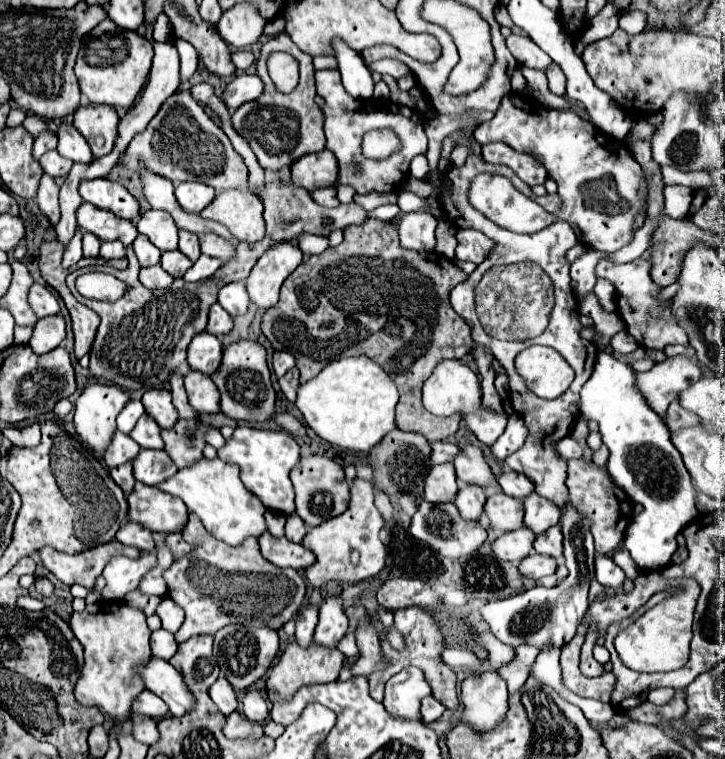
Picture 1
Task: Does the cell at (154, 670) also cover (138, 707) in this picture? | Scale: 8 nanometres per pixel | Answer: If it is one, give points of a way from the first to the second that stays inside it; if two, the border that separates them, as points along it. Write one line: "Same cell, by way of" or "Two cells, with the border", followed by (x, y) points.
Two cells, with the border (146, 688), (161, 697), (167, 704), (167, 707), (169, 707), (170, 712)

